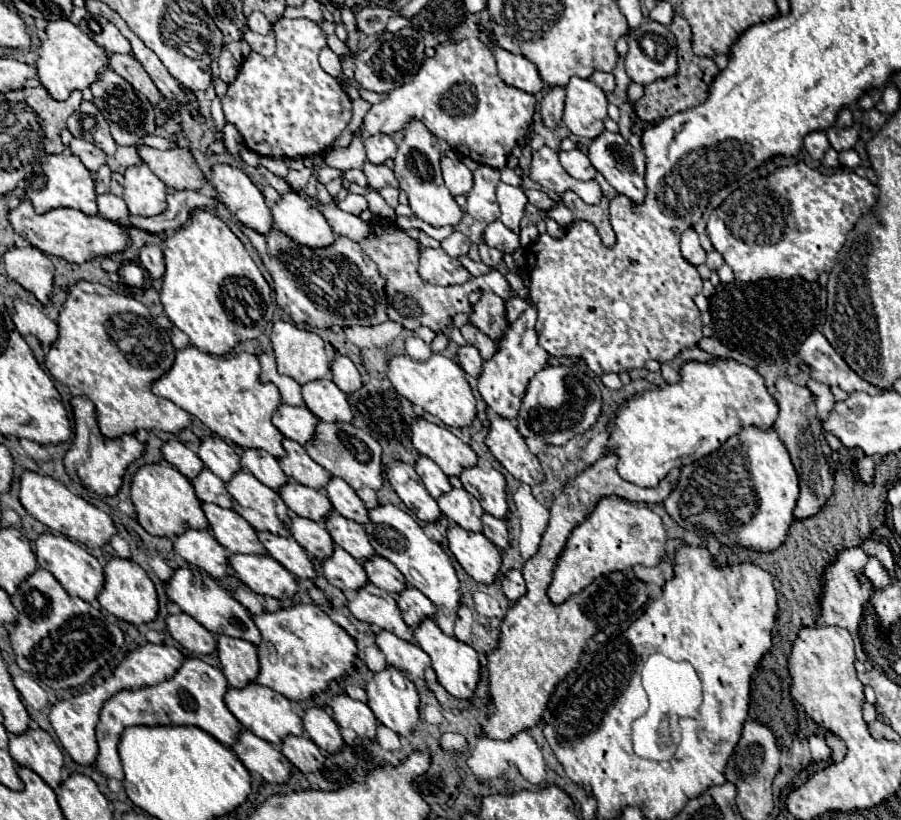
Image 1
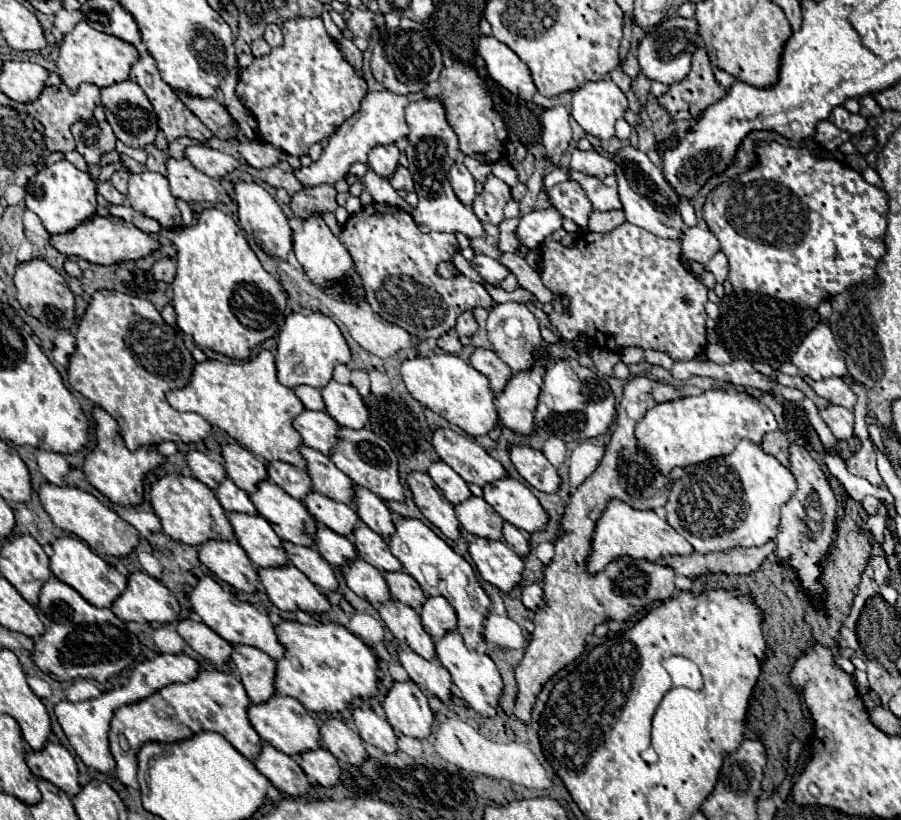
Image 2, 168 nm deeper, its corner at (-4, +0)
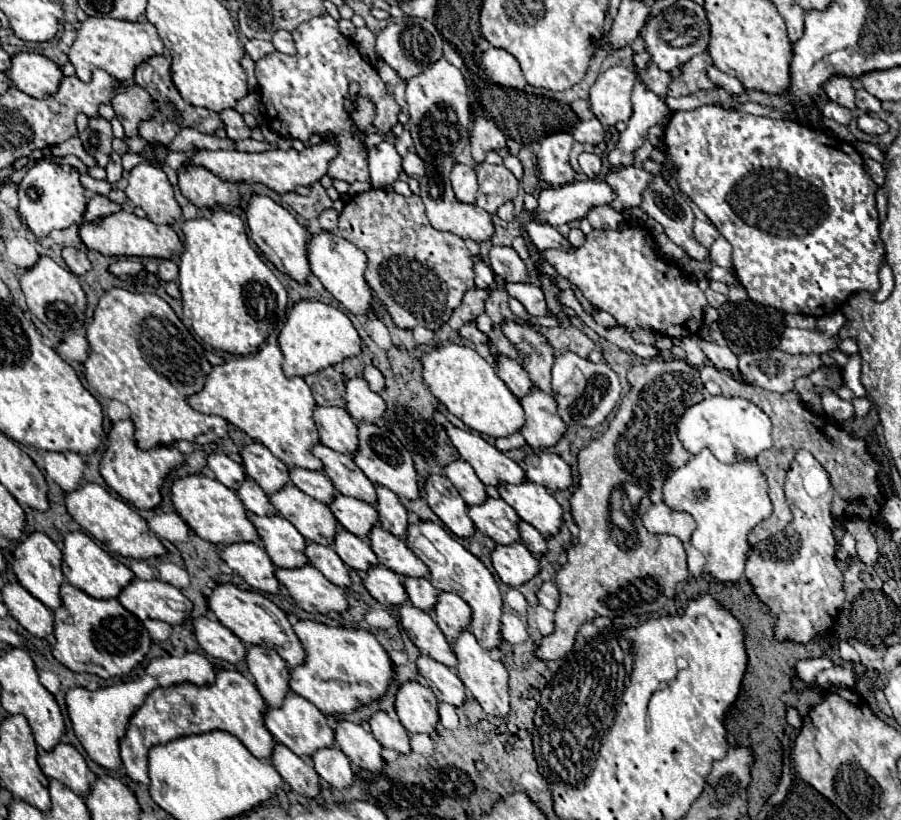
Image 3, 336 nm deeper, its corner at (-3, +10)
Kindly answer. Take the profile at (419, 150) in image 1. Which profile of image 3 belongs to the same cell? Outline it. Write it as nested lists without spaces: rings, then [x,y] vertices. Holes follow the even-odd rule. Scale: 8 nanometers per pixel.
[[[445,58],[435,62],[427,72],[411,78],[407,82],[405,100],[409,104],[409,132],[413,138],[415,154],[425,162],[425,176],[419,180],[421,200],[427,210],[427,218],[433,228],[443,232],[453,232],[461,238],[471,238],[475,242],[485,242],[493,236],[491,214],[475,204],[459,202],[453,194],[449,172],[455,164],[455,158],[461,154],[469,142],[469,88],[459,68],[451,66]]]

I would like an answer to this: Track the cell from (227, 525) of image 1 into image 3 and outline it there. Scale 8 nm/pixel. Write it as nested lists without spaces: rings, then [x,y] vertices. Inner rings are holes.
[[[249,514],[259,542],[277,568],[299,568],[307,564],[305,538],[283,516],[257,516]]]

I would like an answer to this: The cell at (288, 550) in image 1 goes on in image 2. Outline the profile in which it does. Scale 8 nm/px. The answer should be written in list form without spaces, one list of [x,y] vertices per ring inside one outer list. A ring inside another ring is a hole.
[[[292,542],[284,544],[292,564],[302,570],[314,584],[318,584],[322,590],[336,590],[338,588],[338,580],[336,574],[332,570],[332,566],[314,550],[308,546],[296,546]]]

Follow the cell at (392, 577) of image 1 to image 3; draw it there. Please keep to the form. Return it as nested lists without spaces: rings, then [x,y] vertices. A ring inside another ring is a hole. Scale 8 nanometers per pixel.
[[[405,576],[403,578],[403,586],[409,594],[409,600],[417,606],[417,608],[423,608],[425,612],[429,612],[433,606],[435,606],[435,600],[437,600],[437,590],[429,584],[427,578],[411,578],[411,576]]]

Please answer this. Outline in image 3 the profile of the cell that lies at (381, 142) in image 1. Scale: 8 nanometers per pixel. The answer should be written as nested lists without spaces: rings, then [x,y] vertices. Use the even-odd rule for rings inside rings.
[[[383,140],[369,150],[369,172],[371,172],[373,188],[383,188],[391,192],[387,184],[395,182],[401,172],[401,156],[395,150],[393,142]]]

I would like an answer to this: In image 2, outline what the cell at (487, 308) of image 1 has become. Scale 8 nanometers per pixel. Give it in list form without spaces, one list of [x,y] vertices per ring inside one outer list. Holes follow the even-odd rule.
[[[506,302],[506,304],[496,304],[492,308],[492,312],[488,314],[488,338],[494,344],[494,352],[514,370],[514,372],[524,372],[532,368],[532,362],[536,358],[544,360],[544,366],[548,366],[548,350],[544,348],[544,340],[540,336],[538,330],[538,320],[534,318],[534,314],[518,302]]]

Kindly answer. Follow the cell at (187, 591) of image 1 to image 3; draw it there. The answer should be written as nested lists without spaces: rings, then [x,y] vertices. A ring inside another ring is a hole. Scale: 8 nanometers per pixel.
[[[217,584],[213,588],[213,594],[207,598],[209,610],[217,616],[217,620],[229,628],[243,644],[257,644],[265,648],[273,648],[289,666],[303,662],[303,646],[299,644],[299,638],[295,636],[287,616],[283,610],[279,610],[271,600],[267,600],[259,592],[241,590],[235,584]]]

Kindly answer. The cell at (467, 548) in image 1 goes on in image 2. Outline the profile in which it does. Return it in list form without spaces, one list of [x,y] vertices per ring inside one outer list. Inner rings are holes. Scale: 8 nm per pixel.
[[[476,538],[476,542],[470,544],[470,556],[480,576],[502,592],[510,592],[522,580],[524,562],[504,542]]]

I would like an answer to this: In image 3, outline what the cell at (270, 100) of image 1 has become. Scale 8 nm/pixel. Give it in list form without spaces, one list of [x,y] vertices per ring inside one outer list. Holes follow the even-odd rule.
[[[317,16],[309,22],[299,24],[293,30],[293,40],[297,52],[293,56],[271,52],[255,62],[255,76],[259,80],[261,102],[267,112],[269,126],[287,140],[307,142],[311,134],[334,136],[339,146],[339,155],[329,164],[327,174],[333,179],[355,182],[369,180],[367,156],[363,152],[363,140],[366,134],[355,136],[353,123],[347,110],[347,86],[349,82],[359,82],[358,95],[369,96],[377,104],[375,126],[383,130],[391,130],[397,124],[399,106],[387,94],[383,80],[377,70],[367,64],[357,52],[355,44],[339,32],[337,22],[329,16]]]

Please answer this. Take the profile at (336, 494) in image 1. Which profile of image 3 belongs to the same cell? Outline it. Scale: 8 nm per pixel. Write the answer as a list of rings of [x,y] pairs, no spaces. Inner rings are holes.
[[[375,486],[377,492],[377,504],[375,510],[379,512],[379,522],[381,526],[391,532],[397,538],[405,538],[407,532],[407,510],[399,502],[399,498],[385,486]]]

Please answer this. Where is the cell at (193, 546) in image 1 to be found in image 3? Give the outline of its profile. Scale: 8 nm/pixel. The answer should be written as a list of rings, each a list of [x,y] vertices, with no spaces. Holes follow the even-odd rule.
[[[233,542],[219,548],[219,558],[255,590],[271,594],[279,592],[273,562],[263,546],[255,542]]]

